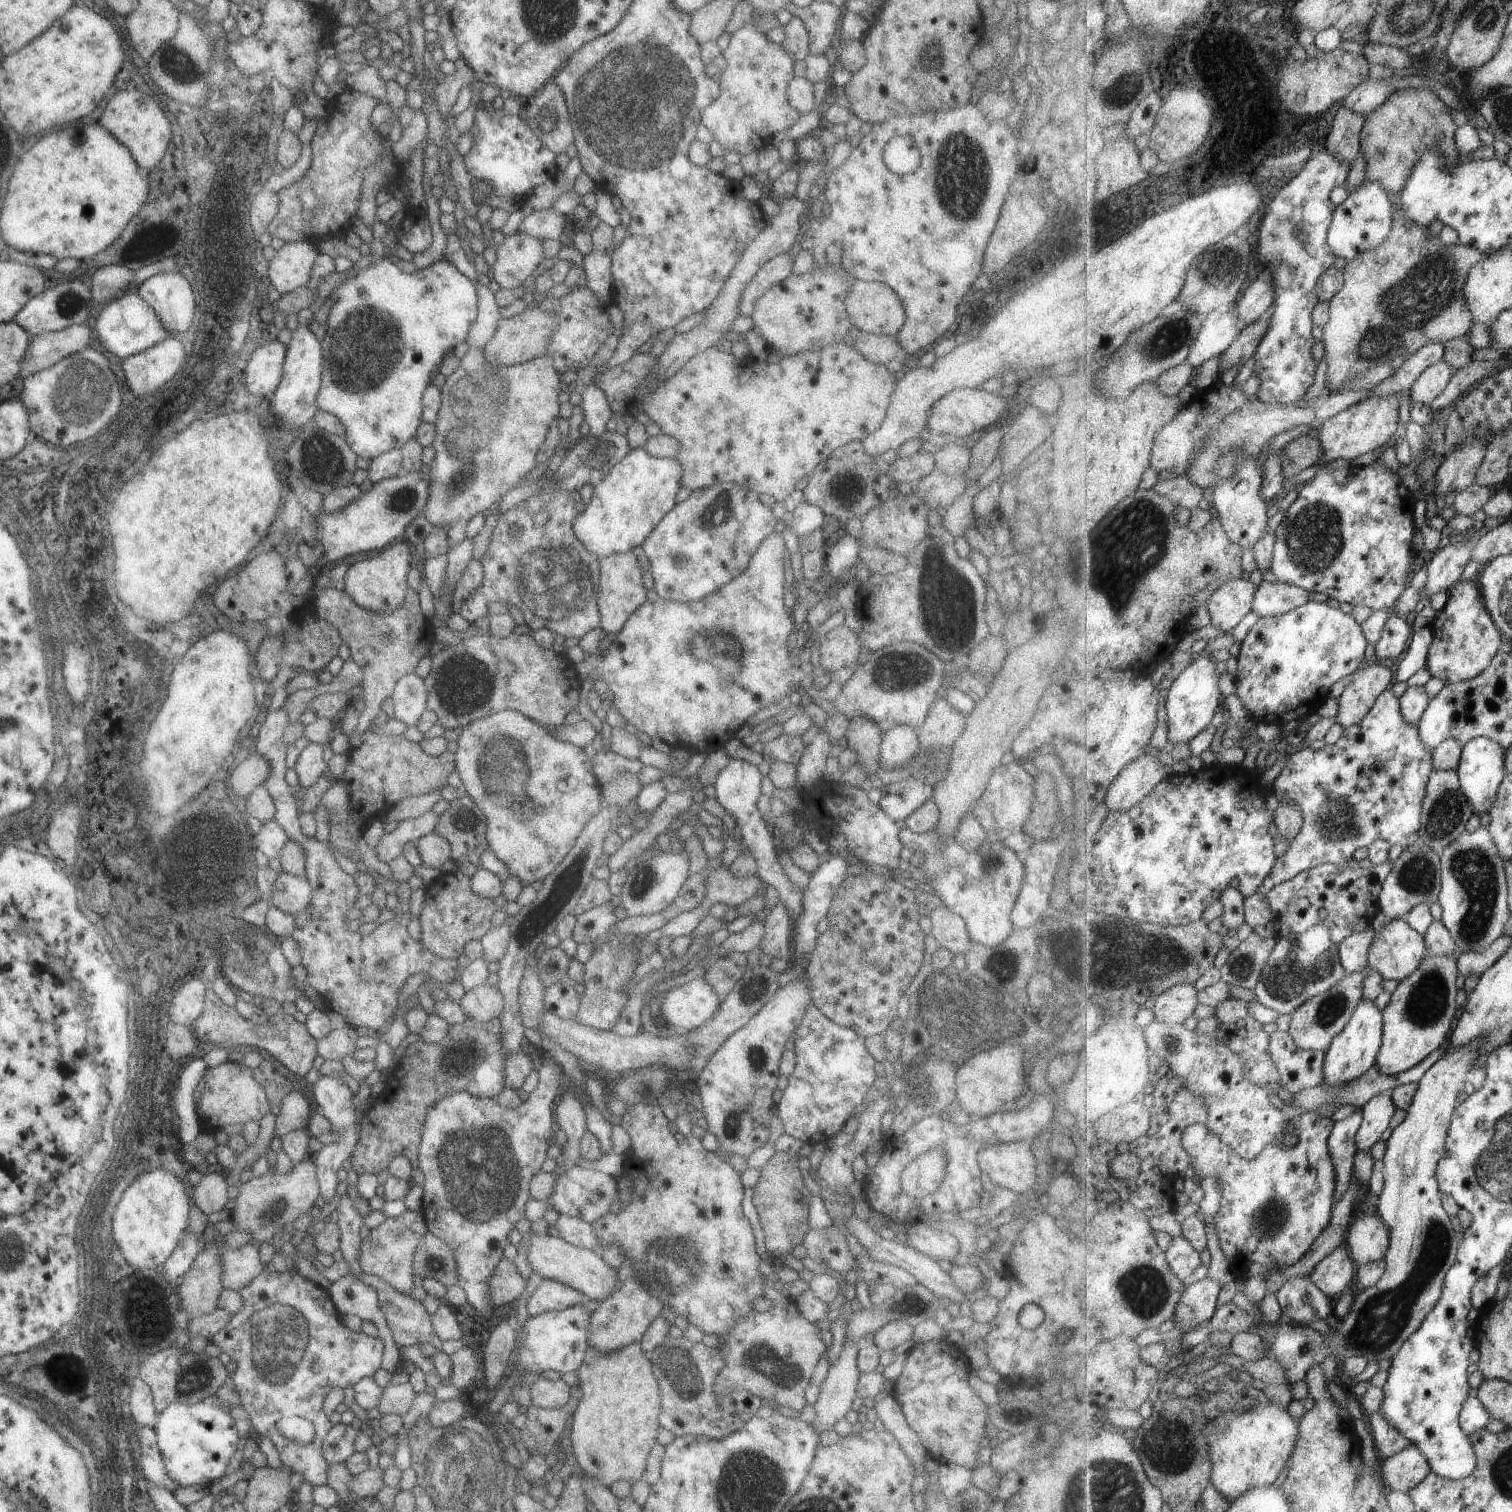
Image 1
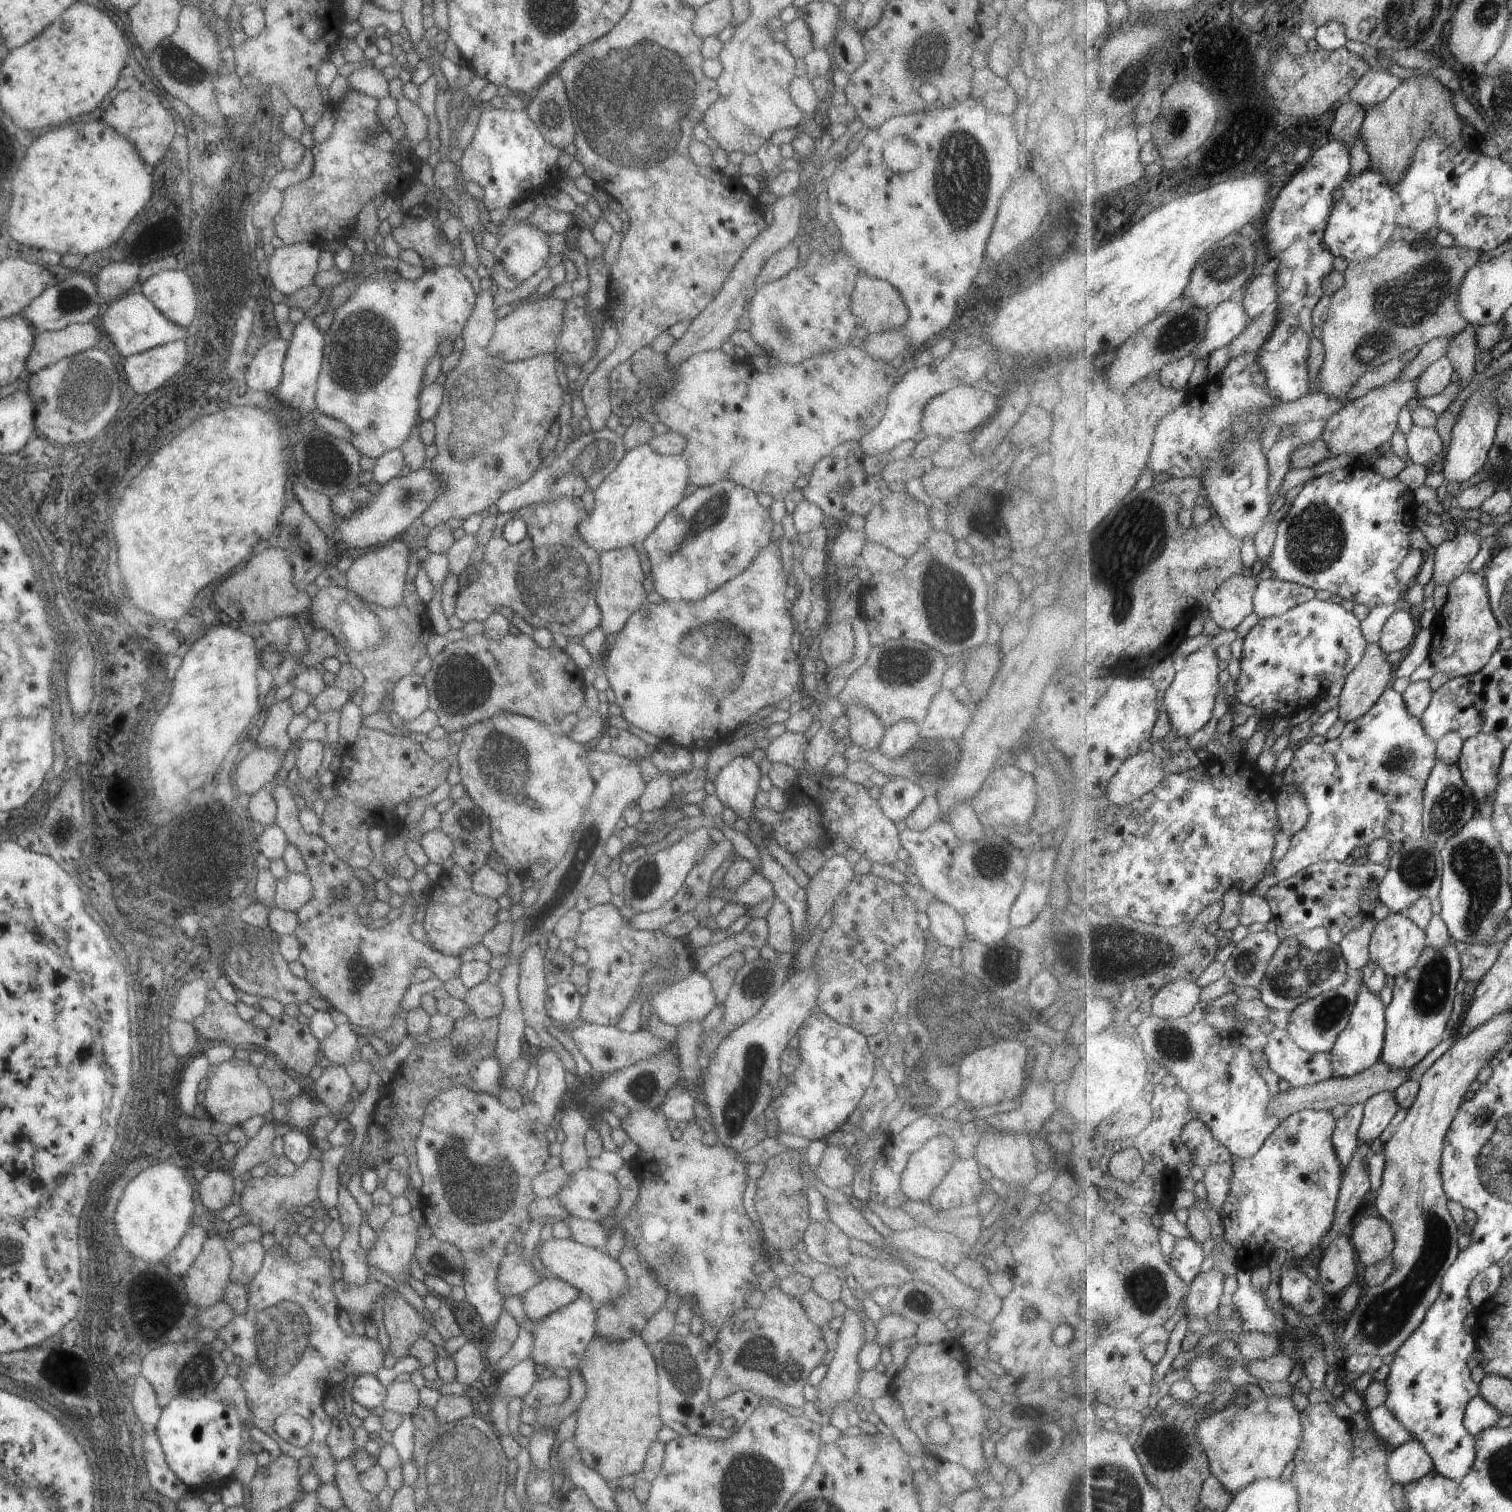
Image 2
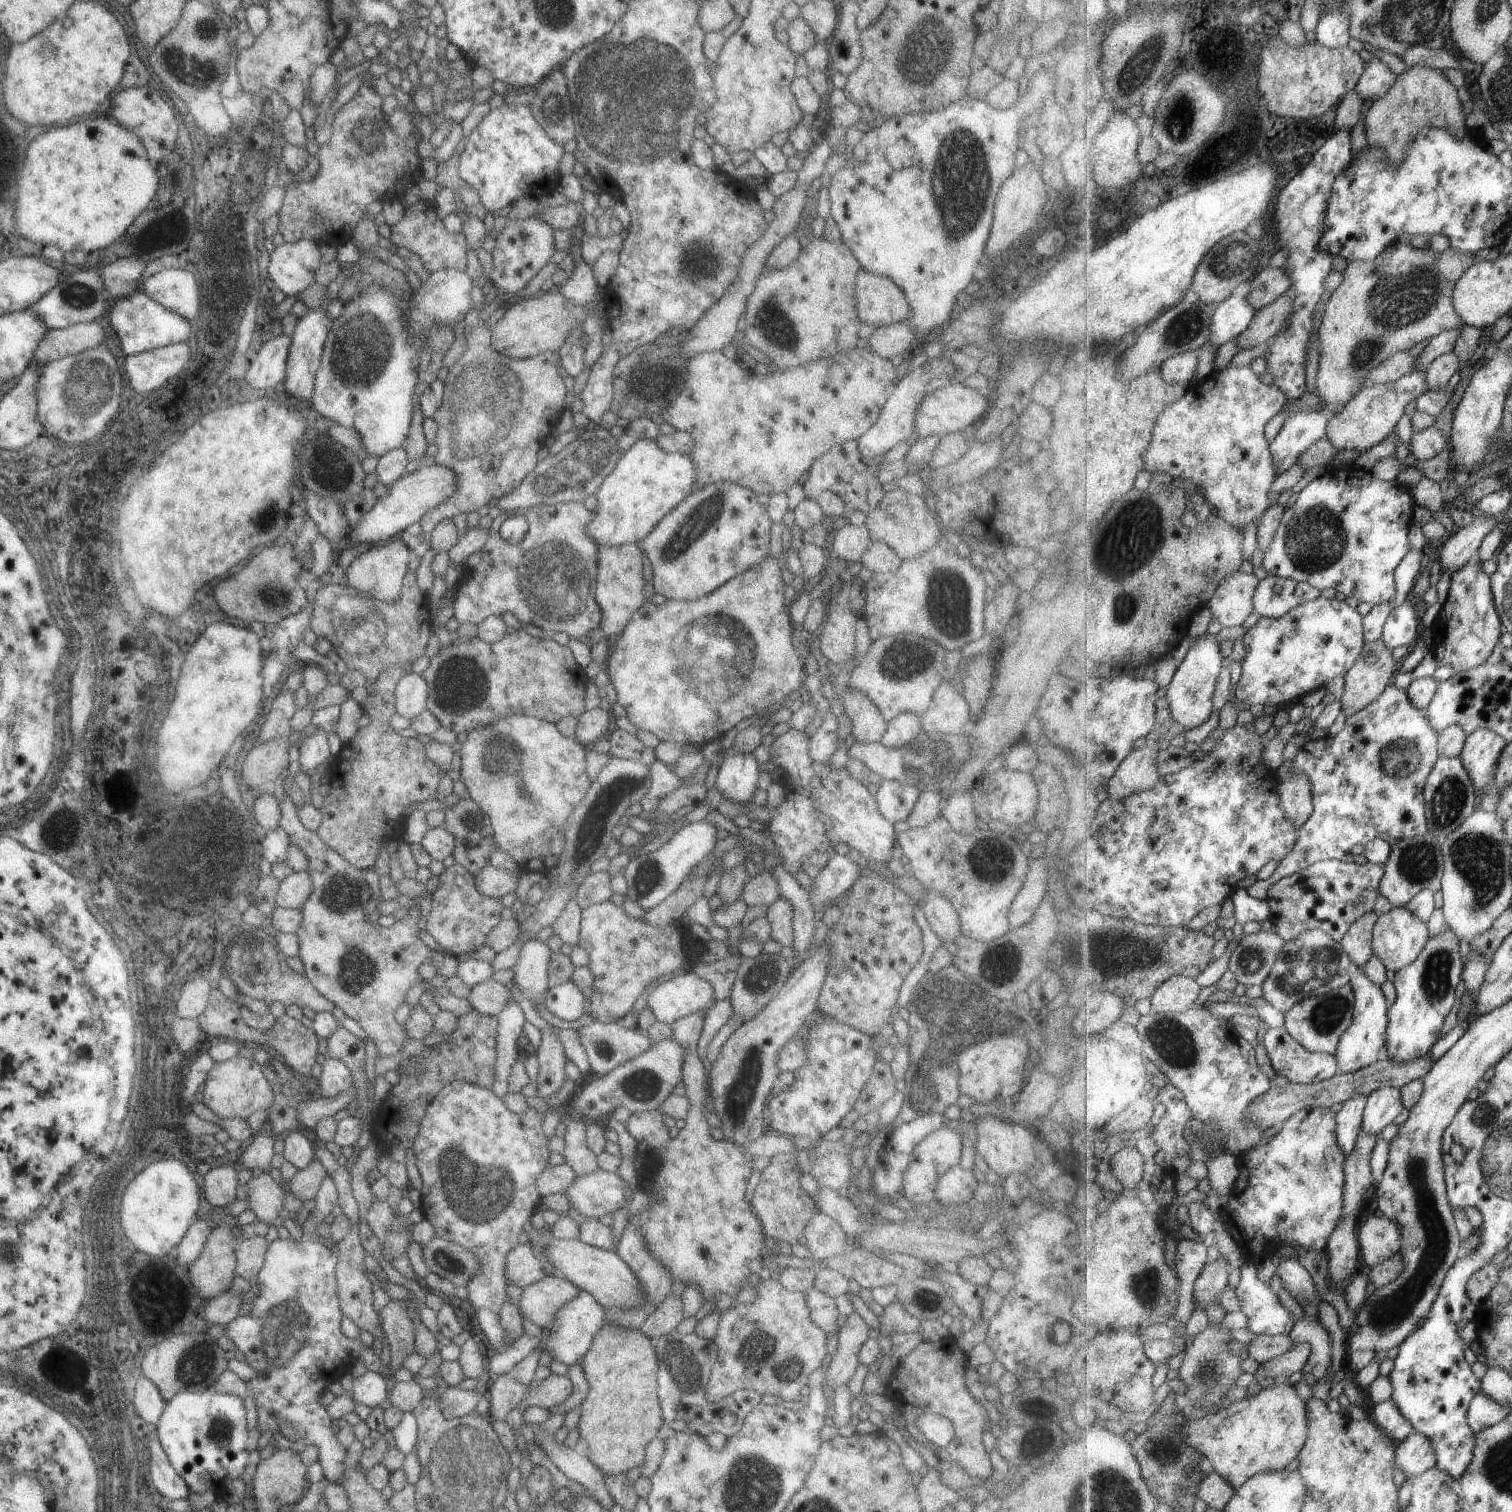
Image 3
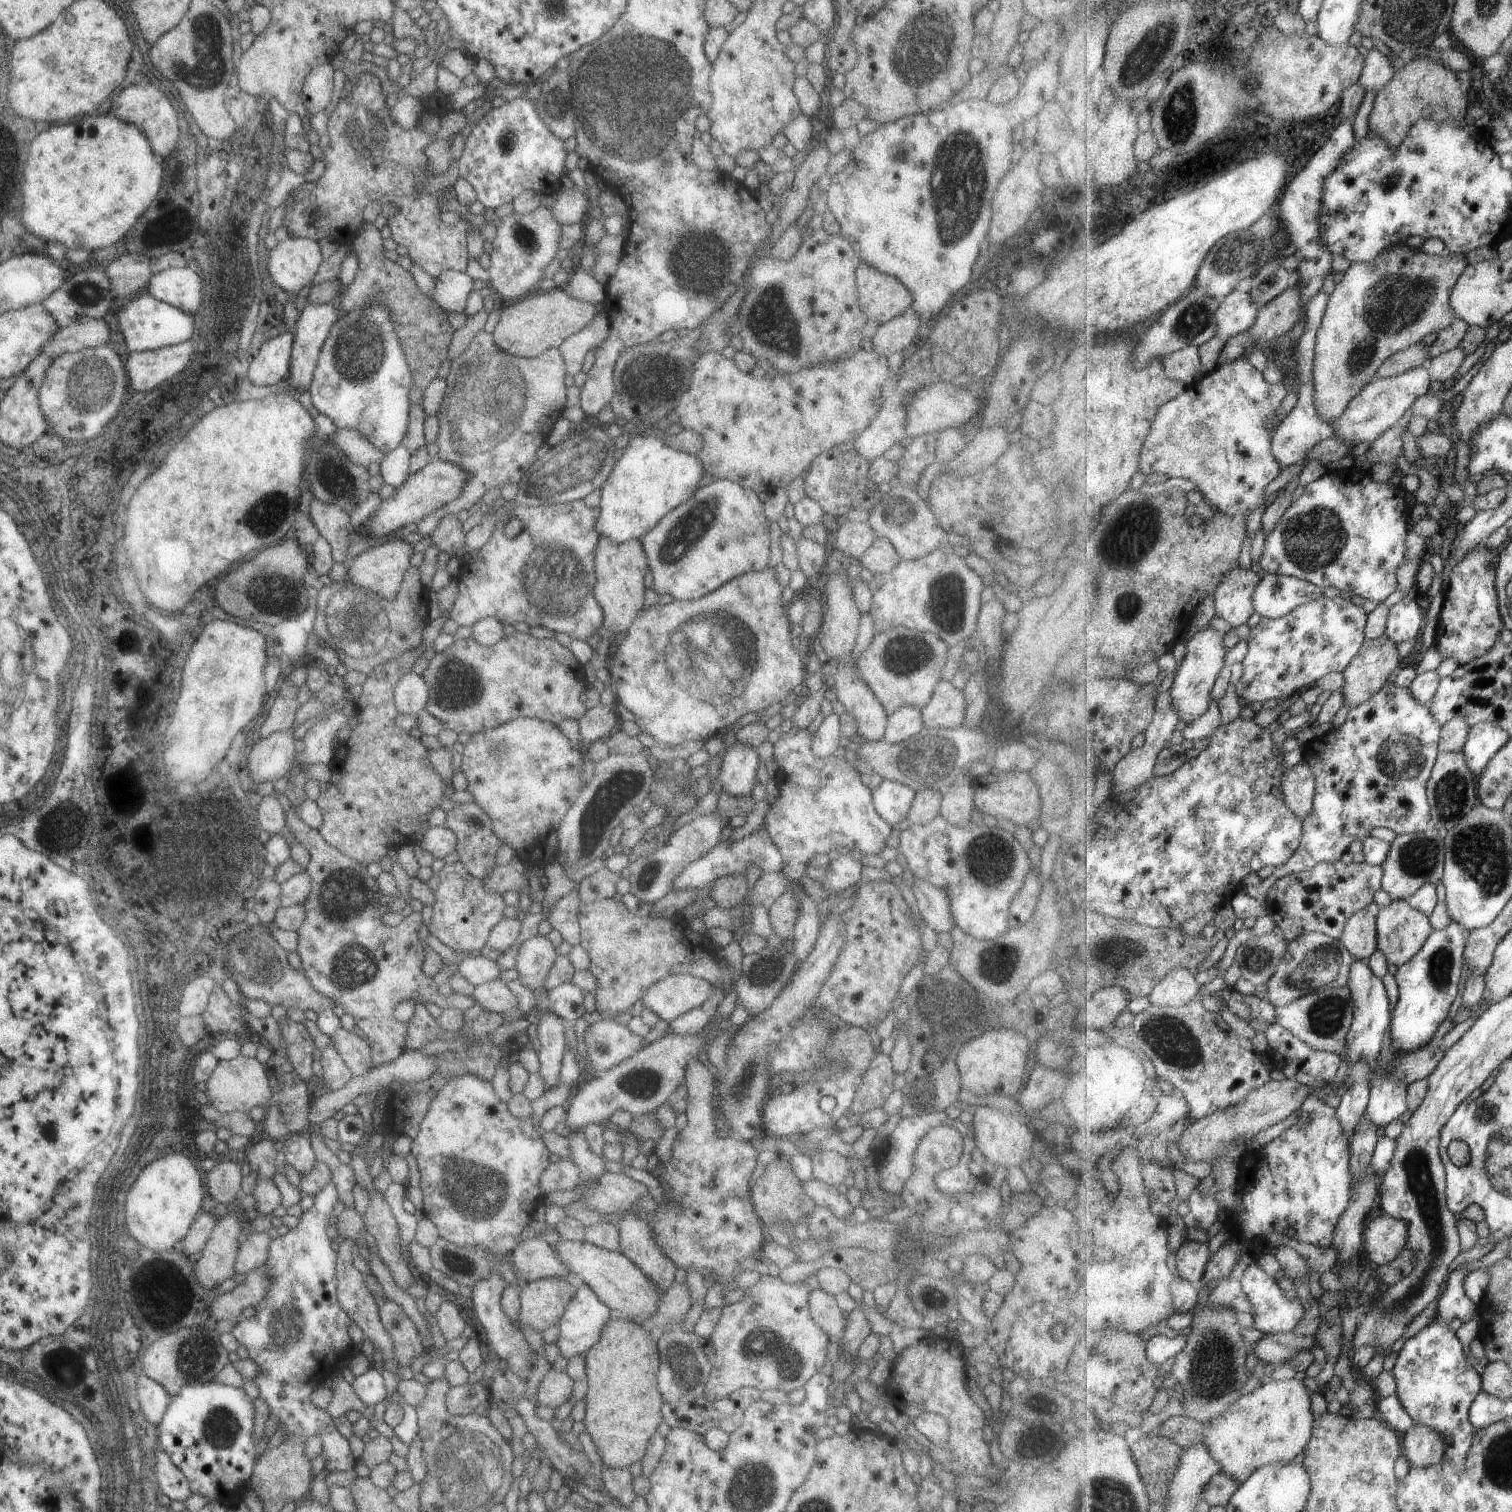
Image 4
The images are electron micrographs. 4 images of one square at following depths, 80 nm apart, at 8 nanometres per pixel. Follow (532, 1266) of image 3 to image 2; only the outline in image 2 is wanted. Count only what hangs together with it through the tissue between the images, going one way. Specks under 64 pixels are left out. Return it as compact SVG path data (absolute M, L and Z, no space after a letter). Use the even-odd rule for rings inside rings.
M517 1250L501 1257L496 1272L496 1288L503 1298L512 1294L519 1296L541 1277L544 1275L539 1275L531 1265L525 1264Z

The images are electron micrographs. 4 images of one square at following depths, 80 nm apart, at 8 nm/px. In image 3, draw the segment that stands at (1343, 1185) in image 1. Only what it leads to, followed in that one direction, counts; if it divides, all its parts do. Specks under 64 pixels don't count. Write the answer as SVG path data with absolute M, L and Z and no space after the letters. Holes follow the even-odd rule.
M1355 1095L1350 1101L1342 1105L1342 1109L1336 1114L1337 1142L1348 1157L1356 1147L1356 1142L1364 1119L1364 1110L1368 1103L1368 1097Z

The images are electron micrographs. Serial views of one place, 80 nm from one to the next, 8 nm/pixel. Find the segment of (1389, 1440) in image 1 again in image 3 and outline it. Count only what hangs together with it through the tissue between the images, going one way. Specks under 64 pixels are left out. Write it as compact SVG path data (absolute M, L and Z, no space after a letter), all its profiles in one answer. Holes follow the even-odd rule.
M1385 1401L1371 1406L1369 1417L1377 1423L1395 1442L1403 1442L1415 1430L1395 1402Z

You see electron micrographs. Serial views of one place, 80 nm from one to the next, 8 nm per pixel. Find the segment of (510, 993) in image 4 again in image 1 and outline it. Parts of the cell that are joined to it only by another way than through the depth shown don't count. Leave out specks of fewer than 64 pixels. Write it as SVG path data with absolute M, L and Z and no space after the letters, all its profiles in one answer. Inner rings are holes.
M487 982L465 991L459 1004L466 1018L478 1023L497 1019L503 1010L501 993Z

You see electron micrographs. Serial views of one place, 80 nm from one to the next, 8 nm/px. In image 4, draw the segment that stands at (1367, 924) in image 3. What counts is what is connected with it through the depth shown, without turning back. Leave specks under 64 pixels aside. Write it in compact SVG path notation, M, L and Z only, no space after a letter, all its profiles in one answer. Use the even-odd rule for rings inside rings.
M1376 903L1349 918L1343 936L1340 938L1347 950L1359 961L1368 961L1378 950L1376 922L1380 908Z

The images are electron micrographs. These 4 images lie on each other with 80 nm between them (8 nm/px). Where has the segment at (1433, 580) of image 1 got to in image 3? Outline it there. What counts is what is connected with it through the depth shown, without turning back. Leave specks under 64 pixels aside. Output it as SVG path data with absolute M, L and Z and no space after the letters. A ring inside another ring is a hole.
M1502 516L1484 517L1487 518L1476 518L1476 521L1467 528L1456 529L1442 544L1438 559L1441 573L1445 570L1449 576L1452 576L1454 572L1475 560L1485 536L1498 522L1503 522Z

